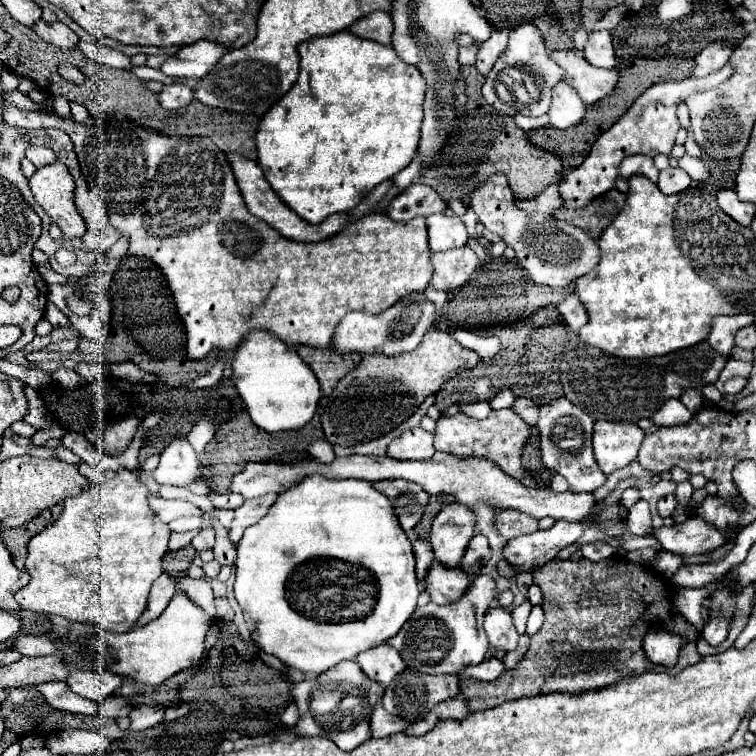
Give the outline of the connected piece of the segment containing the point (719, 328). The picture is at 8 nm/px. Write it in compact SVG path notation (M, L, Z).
M732 315L732 317L716 317L712 323L712 331L708 335L708 343L716 353L724 353L724 357L732 357L734 335L744 325L754 323L754 315Z

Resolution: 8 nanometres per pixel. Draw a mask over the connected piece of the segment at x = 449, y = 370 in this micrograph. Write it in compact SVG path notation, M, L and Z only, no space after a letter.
M430 329L416 351L392 357L364 355L362 363L338 383L324 405L322 427L326 441L332 445L358 445L394 431L428 395L438 393L448 379L452 379L458 371L476 367L478 361L478 353L464 349L440 329Z

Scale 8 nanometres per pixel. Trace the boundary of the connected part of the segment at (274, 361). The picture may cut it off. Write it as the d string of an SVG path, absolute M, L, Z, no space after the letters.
M264 329L248 333L234 351L232 371L232 381L246 403L248 415L260 429L268 433L302 429L314 417L320 399L318 379L300 355L272 333Z

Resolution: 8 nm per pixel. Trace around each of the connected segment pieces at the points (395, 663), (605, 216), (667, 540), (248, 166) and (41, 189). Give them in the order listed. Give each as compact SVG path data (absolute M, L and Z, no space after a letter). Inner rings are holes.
M388 643L378 645L376 649L368 649L368 653L360 653L360 657L356 657L356 661L358 661L362 673L370 681L376 681L382 687L386 687L398 673L402 673L406 669L398 651L394 647L390 647Z
M612 189L582 209L574 209L574 211L556 209L554 217L568 221L584 229L586 233L590 233L594 239L598 239L602 231L616 219L620 209L624 207L624 201L626 201L626 195L620 193L618 189Z
M688 517L680 525L662 527L654 531L654 537L662 545L662 549L676 555L708 553L708 549L716 549L716 545L724 545L724 541L728 541L724 533L712 529L708 521L700 521L698 517Z
M226 153L226 157L228 157L228 163L230 163L232 173L236 177L236 183L240 187L240 191L242 191L242 197L246 201L248 211L252 215L256 215L258 219L266 221L272 229L276 229L284 237L288 237L292 241L300 241L300 243L316 243L316 241L324 241L324 239L332 237L334 233L338 233L340 229L346 227L346 215L332 215L332 217L324 219L320 225L312 225L312 223L300 219L296 213L292 213L292 209L288 209L288 207L282 205L280 197L276 195L274 189L270 189L264 173L262 173L262 169L260 169L260 165L256 161L246 159L246 157L238 155L238 153Z
M60 161L38 167L28 179L36 201L46 209L52 221L62 229L66 237L82 237L86 231L84 217L80 217L74 203L76 183L68 173L68 167Z

